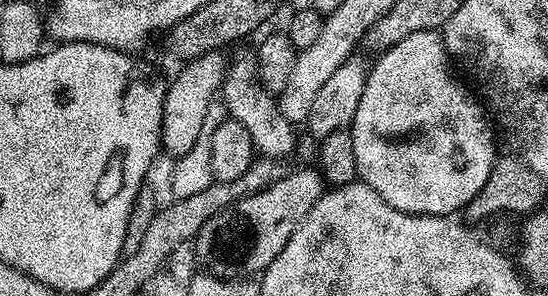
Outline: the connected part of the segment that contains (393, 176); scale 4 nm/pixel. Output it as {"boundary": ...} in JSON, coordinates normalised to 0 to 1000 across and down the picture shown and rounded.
{"boundary":[[[797,105],[750,111],[728,152],[693,176],[686,199],[688,216],[673,226],[662,328],[655,328],[655,368],[648,368],[641,419],[657,615],[735,720],[825,730],[839,716],[889,625],[900,541],[911,524],[900,486],[901,432],[880,351],[870,351],[854,301],[819,243],[823,189]]]}

